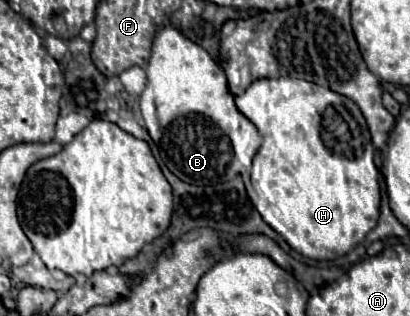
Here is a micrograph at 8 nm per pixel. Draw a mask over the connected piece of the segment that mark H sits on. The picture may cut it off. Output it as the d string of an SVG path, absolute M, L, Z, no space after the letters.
M263 78L263 80L255 80L241 96L235 98L237 108L257 126L259 134L263 136L263 144L259 148L259 152L253 158L253 168L251 168L251 184L253 194L249 194L249 200L254 208L260 213L261 217L279 236L283 236L283 240L299 254L313 258L316 261L329 260L333 261L337 256L347 254L353 246L363 243L367 232L371 228L375 228L377 218L379 218L379 202L381 202L381 194L379 194L379 170L373 164L373 156L375 156L375 148L371 142L371 134L367 128L367 122L359 110L359 106L355 102L351 102L349 98L325 88L325 86L317 86L313 82L307 80L295 80L295 78Z

